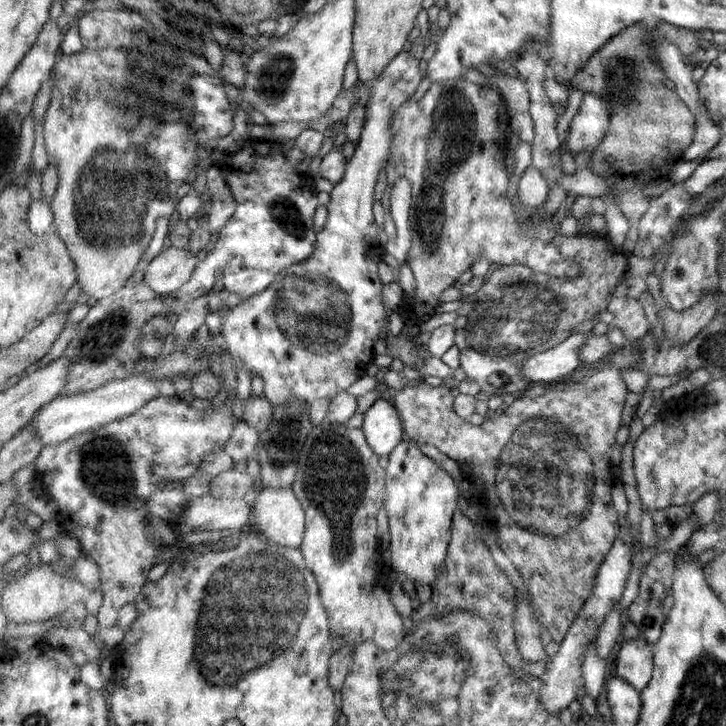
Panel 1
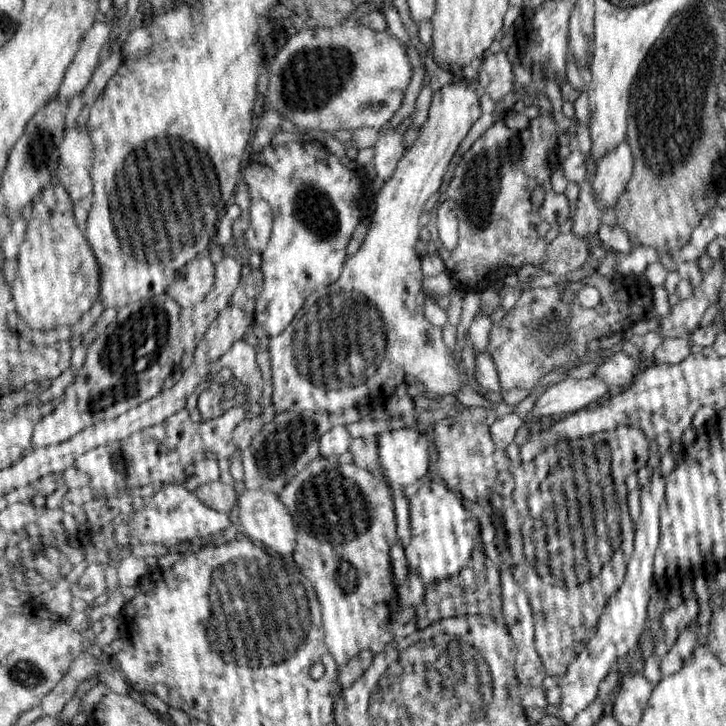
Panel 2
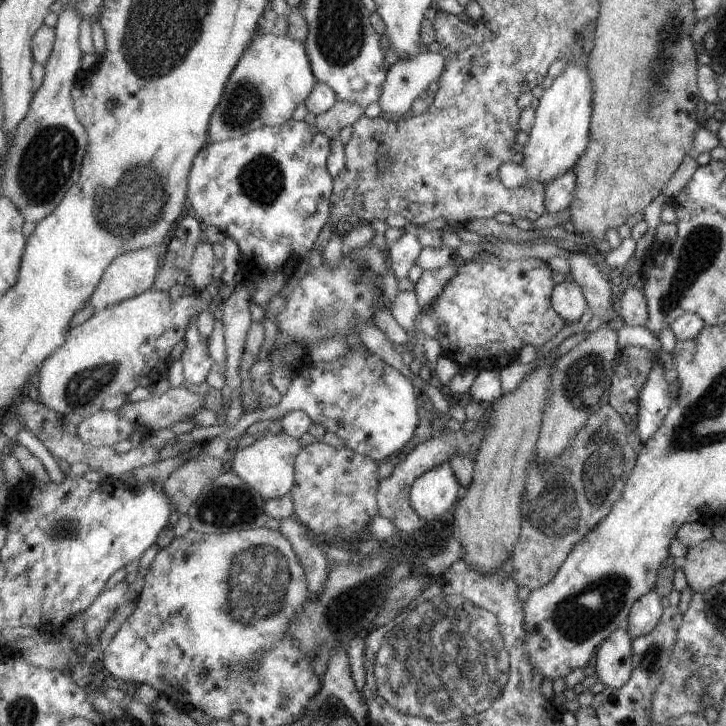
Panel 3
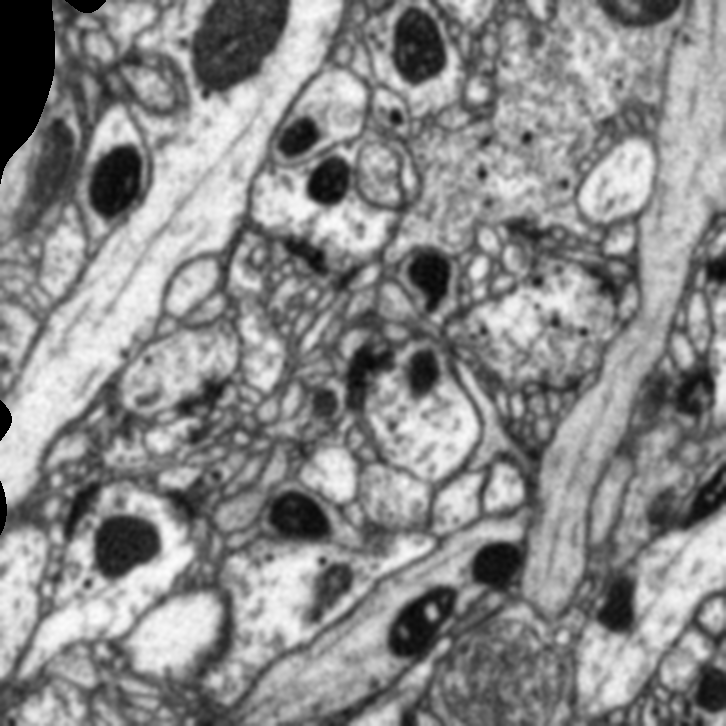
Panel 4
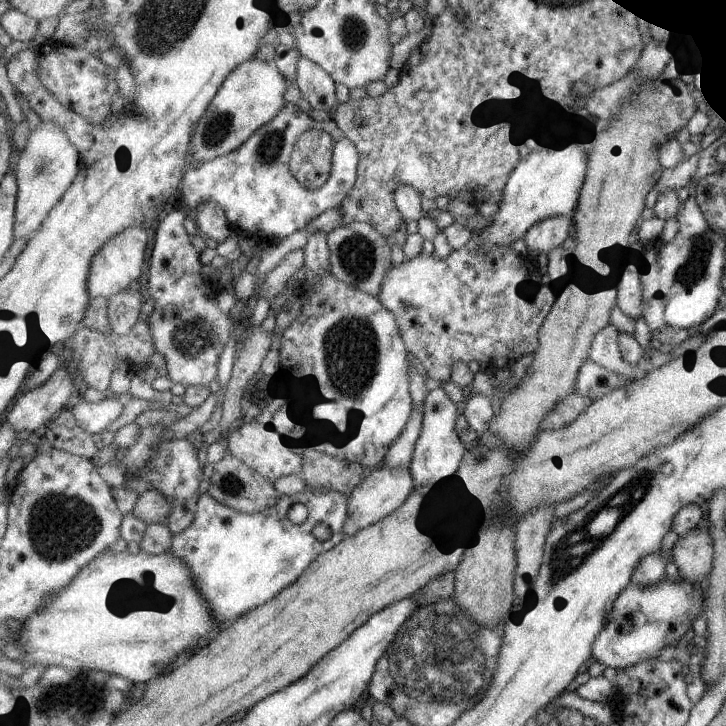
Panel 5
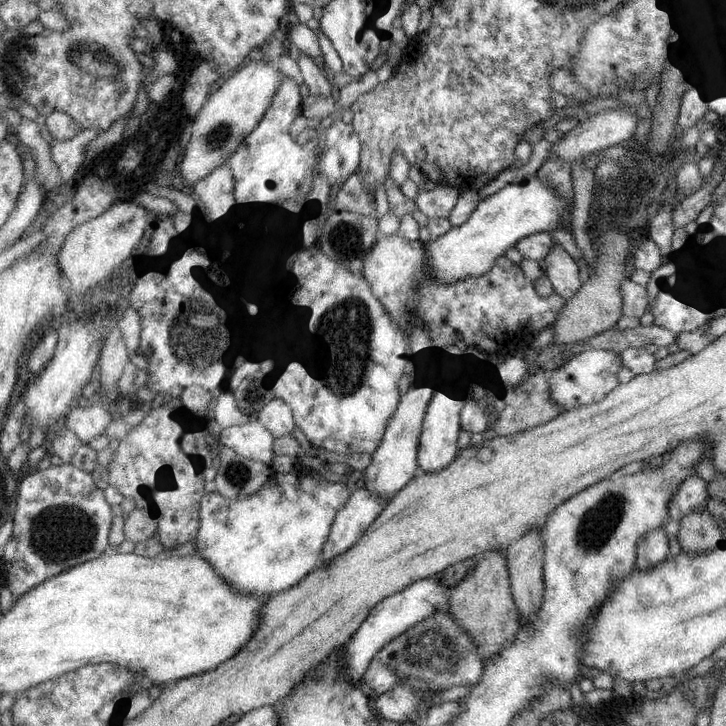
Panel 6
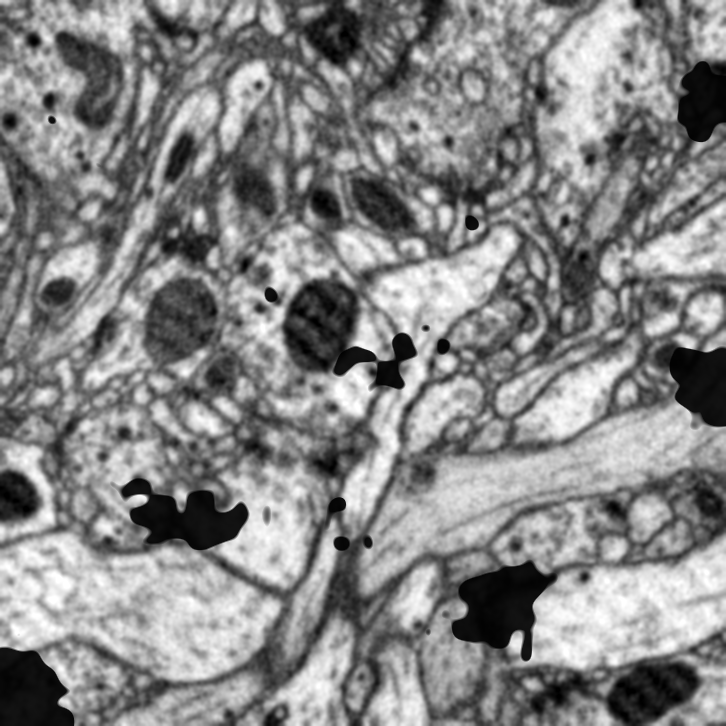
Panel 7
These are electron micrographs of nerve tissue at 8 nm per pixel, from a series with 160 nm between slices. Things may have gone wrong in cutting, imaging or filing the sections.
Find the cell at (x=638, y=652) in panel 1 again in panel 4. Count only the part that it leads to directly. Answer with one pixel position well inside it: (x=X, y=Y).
(x=713, y=616)

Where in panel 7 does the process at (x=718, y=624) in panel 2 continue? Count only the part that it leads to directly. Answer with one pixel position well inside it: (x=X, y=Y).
(x=676, y=540)

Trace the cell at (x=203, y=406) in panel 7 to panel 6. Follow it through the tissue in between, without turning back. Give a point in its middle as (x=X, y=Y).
(x=252, y=439)

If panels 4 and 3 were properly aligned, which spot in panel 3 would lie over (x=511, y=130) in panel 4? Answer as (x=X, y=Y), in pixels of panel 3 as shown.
(x=442, y=110)

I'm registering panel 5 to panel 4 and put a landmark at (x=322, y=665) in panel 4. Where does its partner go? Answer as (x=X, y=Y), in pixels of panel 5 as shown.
(x=260, y=648)

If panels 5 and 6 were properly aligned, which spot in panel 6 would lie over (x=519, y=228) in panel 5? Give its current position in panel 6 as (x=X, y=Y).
(x=515, y=228)

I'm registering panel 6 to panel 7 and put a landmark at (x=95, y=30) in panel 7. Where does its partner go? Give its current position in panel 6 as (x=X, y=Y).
(x=107, y=32)

